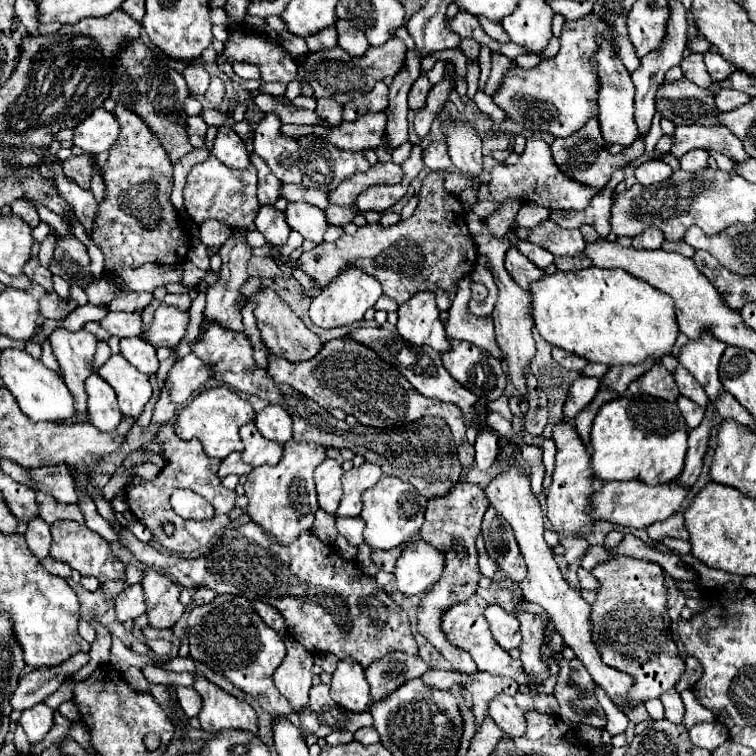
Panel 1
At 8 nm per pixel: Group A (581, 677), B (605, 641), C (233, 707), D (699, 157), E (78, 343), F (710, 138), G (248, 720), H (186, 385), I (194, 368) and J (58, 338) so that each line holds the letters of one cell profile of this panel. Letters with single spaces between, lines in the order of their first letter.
A
B
C G
D
E J
F
H I

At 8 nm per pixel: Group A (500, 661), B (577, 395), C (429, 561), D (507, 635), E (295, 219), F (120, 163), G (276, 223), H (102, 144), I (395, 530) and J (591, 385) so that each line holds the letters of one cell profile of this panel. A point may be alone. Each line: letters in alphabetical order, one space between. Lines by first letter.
A
B J
C
D
E
F
G
H
I

